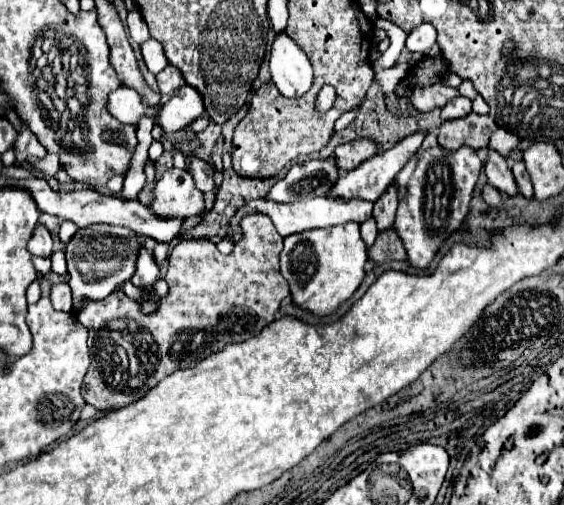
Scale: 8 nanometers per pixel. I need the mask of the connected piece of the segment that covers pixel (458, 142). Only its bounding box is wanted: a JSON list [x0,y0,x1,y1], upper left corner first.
[439,112,499,150]

